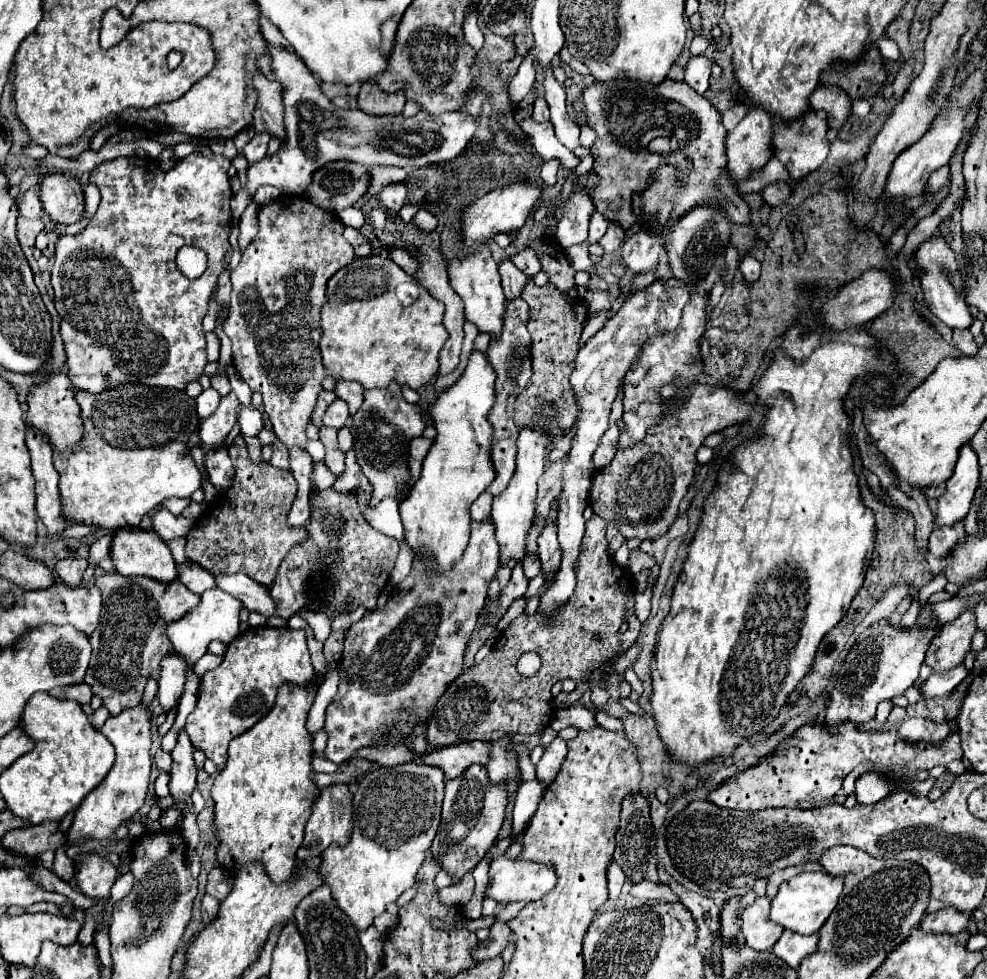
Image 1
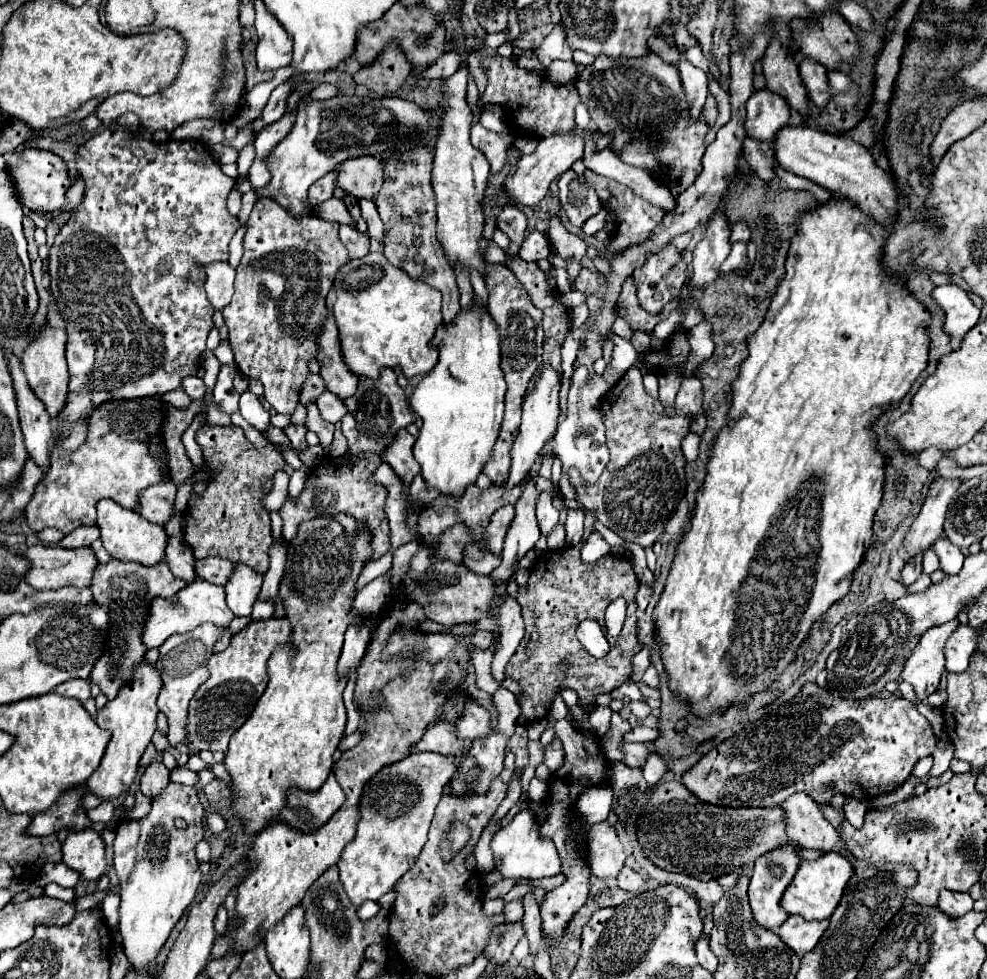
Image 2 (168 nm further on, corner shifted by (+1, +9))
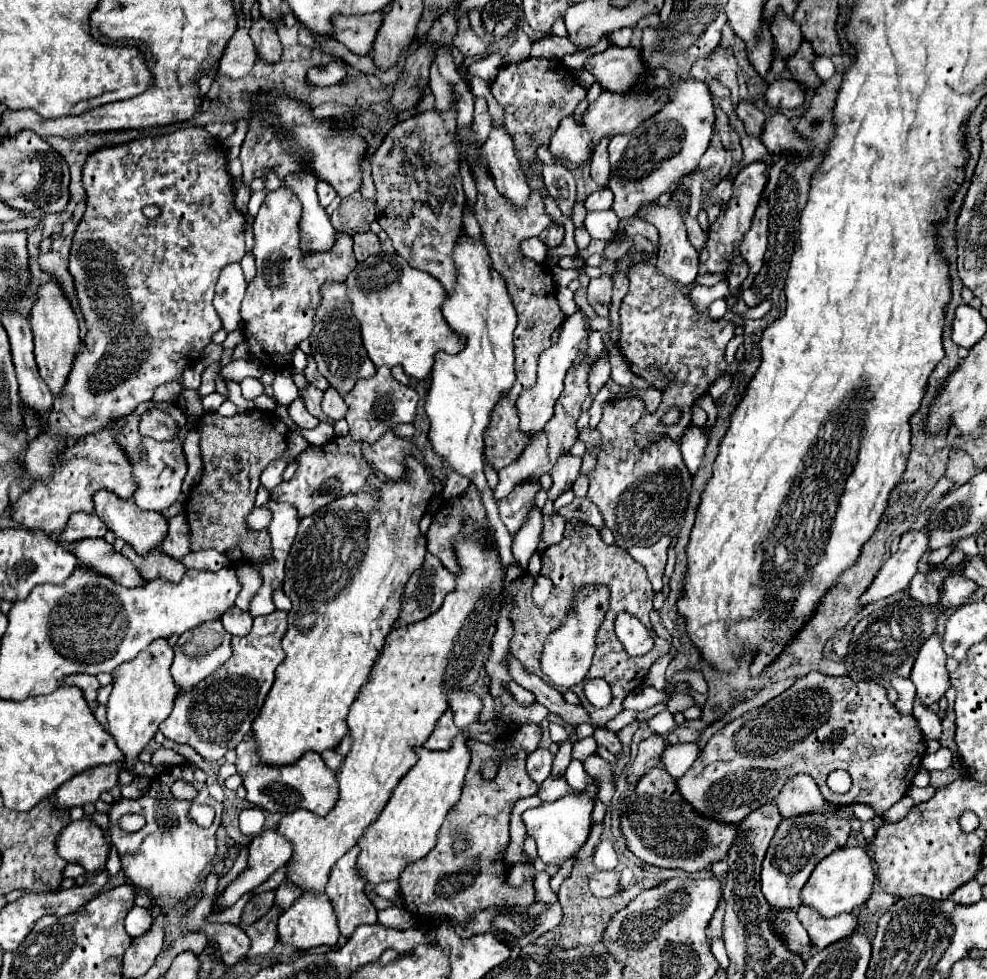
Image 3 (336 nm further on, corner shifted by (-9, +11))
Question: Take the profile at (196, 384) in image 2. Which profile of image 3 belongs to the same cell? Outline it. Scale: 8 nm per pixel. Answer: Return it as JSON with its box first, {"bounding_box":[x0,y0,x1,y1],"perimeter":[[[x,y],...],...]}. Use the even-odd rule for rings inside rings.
{"bounding_box":[183,362,203,390],"perimeter":[[[197,362],[193,366],[189,366],[185,372],[183,372],[183,388],[193,388],[197,390],[201,386],[201,374],[203,374],[203,364]]]}

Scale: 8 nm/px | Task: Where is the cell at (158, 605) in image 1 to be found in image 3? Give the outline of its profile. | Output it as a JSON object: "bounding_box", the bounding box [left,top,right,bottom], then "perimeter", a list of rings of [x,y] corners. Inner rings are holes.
{"bounding_box":[121,544,187,582],"perimeter":[[[125,544],[121,554],[125,554],[125,558],[129,558],[133,562],[133,566],[139,570],[139,574],[145,582],[151,582],[155,578],[165,578],[169,582],[181,582],[181,578],[187,572],[187,568],[181,562],[173,560],[171,556],[165,556],[159,550],[155,554],[149,552],[147,556],[139,556],[129,544]]]}

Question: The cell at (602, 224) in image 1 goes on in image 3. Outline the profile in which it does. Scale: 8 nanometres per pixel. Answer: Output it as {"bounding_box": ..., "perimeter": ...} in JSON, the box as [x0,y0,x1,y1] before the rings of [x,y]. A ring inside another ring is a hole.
{"bounding_box":[585,210,619,242],"perimeter":[[[613,210],[589,212],[585,218],[585,230],[591,234],[591,238],[605,240],[605,242],[617,236],[617,224],[619,224],[619,218]]]}

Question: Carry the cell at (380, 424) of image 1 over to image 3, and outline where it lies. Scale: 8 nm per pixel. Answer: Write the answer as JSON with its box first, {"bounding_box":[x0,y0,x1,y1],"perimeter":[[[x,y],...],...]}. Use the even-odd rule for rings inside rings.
{"bounding_box":[345,366,419,442],"perimeter":[[[389,366],[377,368],[375,376],[369,380],[359,380],[355,388],[345,396],[345,404],[349,406],[349,412],[345,416],[351,436],[357,442],[377,442],[385,432],[393,430],[399,424],[405,422],[415,422],[417,416],[417,402],[419,396],[413,388],[397,382],[391,374]]]}

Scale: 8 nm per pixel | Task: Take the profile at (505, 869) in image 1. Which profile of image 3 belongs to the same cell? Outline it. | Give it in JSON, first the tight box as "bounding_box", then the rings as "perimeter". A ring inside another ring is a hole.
{"bounding_box":[523,786,595,868],"perimeter":[[[589,786],[579,796],[563,796],[555,802],[543,802],[537,808],[531,808],[523,812],[523,824],[527,830],[527,836],[531,836],[537,844],[537,858],[543,860],[545,866],[553,864],[561,868],[565,860],[573,858],[577,850],[585,844],[589,836],[591,826],[591,810],[593,810],[593,798],[595,798],[595,786]]]}

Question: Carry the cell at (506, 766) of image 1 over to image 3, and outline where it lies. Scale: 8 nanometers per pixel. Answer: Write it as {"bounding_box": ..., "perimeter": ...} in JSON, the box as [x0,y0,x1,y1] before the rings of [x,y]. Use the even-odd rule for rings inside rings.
{"bounding_box":[449,690,483,730],"perimeter":[[[457,690],[457,692],[453,692],[453,696],[449,696],[449,708],[455,714],[457,728],[465,730],[469,724],[479,722],[483,704],[481,704],[481,698],[475,692]]]}

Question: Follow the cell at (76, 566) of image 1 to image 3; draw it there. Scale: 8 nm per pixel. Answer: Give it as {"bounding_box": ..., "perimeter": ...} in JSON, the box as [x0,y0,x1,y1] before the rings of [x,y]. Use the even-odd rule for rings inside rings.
{"bounding_box":[59,512,107,544],"perimeter":[[[77,512],[71,516],[67,528],[63,534],[59,534],[59,544],[71,544],[83,538],[103,538],[107,532],[107,526],[97,518],[97,514],[85,514]]]}

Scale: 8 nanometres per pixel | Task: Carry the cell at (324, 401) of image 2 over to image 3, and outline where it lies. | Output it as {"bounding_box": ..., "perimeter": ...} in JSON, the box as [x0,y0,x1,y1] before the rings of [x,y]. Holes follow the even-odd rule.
{"bounding_box":[321,388,347,420],"perimeter":[[[329,388],[323,396],[323,402],[321,402],[321,408],[327,416],[331,416],[333,420],[341,420],[345,414],[347,414],[347,404],[343,402],[341,394],[335,390],[335,388]]]}

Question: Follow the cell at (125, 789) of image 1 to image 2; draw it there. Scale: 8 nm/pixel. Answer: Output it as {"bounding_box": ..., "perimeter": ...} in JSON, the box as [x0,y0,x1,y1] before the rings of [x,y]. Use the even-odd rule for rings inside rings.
{"bounding_box":[87,658,161,800],"perimeter":[[[143,658],[139,662],[139,666],[135,666],[135,676],[131,678],[131,684],[125,684],[123,690],[119,690],[119,694],[115,696],[115,700],[109,700],[99,710],[99,716],[97,716],[95,722],[101,728],[111,730],[113,736],[107,744],[107,750],[103,754],[103,760],[101,760],[99,768],[87,780],[87,788],[89,788],[91,794],[95,794],[103,800],[119,798],[135,782],[139,758],[141,758],[143,750],[149,746],[153,732],[157,730],[159,708],[157,708],[155,702],[157,702],[159,690],[161,690],[161,676],[155,670],[155,666]]]}

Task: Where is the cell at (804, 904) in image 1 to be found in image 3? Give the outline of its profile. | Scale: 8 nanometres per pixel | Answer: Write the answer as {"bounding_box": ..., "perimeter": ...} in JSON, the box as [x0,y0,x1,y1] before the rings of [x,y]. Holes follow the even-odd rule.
{"bounding_box":[801,848,875,918],"perimeter":[[[863,848],[835,850],[825,860],[821,860],[821,864],[817,864],[805,888],[801,890],[801,900],[805,906],[821,912],[821,916],[825,918],[833,918],[841,912],[855,912],[869,900],[873,880],[875,880],[873,864]]]}

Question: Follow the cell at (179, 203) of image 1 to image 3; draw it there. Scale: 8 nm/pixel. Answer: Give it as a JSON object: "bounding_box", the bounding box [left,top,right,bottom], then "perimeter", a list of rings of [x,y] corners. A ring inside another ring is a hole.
{"bounding_box":[23,128,245,480],"perimeter":[[[181,128],[177,132],[171,134],[163,134],[163,136],[145,136],[145,138],[137,138],[125,144],[117,144],[117,146],[103,146],[95,152],[91,152],[83,164],[83,188],[87,194],[87,206],[85,212],[81,216],[81,222],[73,234],[73,244],[71,244],[71,256],[69,256],[69,272],[73,276],[75,282],[75,290],[77,290],[77,298],[79,298],[79,306],[85,318],[85,326],[87,326],[87,336],[85,336],[85,350],[81,354],[77,354],[73,370],[69,374],[69,382],[61,392],[61,404],[53,404],[53,410],[49,414],[49,418],[45,420],[41,432],[35,436],[35,440],[31,440],[29,450],[25,454],[23,460],[23,476],[27,480],[47,480],[55,474],[55,466],[61,462],[63,450],[81,440],[81,436],[99,432],[101,428],[109,426],[111,420],[117,420],[121,416],[127,416],[129,412],[133,412],[141,402],[147,402],[153,398],[153,392],[157,386],[163,386],[167,382],[179,382],[181,384],[181,376],[183,370],[189,364],[197,364],[201,360],[201,354],[205,350],[207,344],[211,344],[211,338],[217,330],[221,330],[221,320],[213,308],[213,290],[219,278],[219,272],[223,266],[231,264],[231,262],[241,262],[241,258],[245,256],[245,242],[243,242],[243,224],[245,224],[245,216],[235,208],[235,194],[233,194],[233,178],[227,172],[227,156],[225,150],[221,146],[221,142],[213,136],[209,136],[203,128]],[[145,206],[157,206],[159,208],[159,216],[157,218],[147,218],[143,214]]]}

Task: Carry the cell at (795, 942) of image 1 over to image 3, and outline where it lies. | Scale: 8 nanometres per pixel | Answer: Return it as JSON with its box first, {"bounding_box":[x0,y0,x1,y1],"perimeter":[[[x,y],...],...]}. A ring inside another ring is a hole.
{"bounding_box":[797,906,857,950],"perimeter":[[[799,906],[797,910],[799,922],[805,926],[811,946],[815,950],[823,950],[829,944],[849,936],[857,928],[857,918],[851,914],[839,914],[835,918],[823,918],[819,912],[815,912],[809,906]]]}

